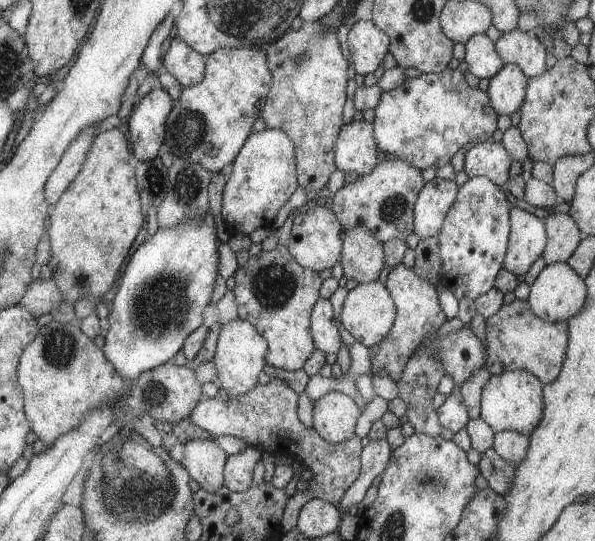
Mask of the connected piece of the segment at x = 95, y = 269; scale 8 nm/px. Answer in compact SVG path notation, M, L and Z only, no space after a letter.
M114 128L97 134L79 175L51 208L48 217L51 221L47 227L51 244L51 261L48 266L52 269L52 279L57 283L57 289L68 304L73 304L74 301L79 301L87 295L101 298L115 285L121 265L131 253L127 249L131 247L133 239L137 237L137 231L143 225L143 213L139 209L141 205L139 205L137 179L135 179L133 167L127 161L129 157L131 153L121 130Z

